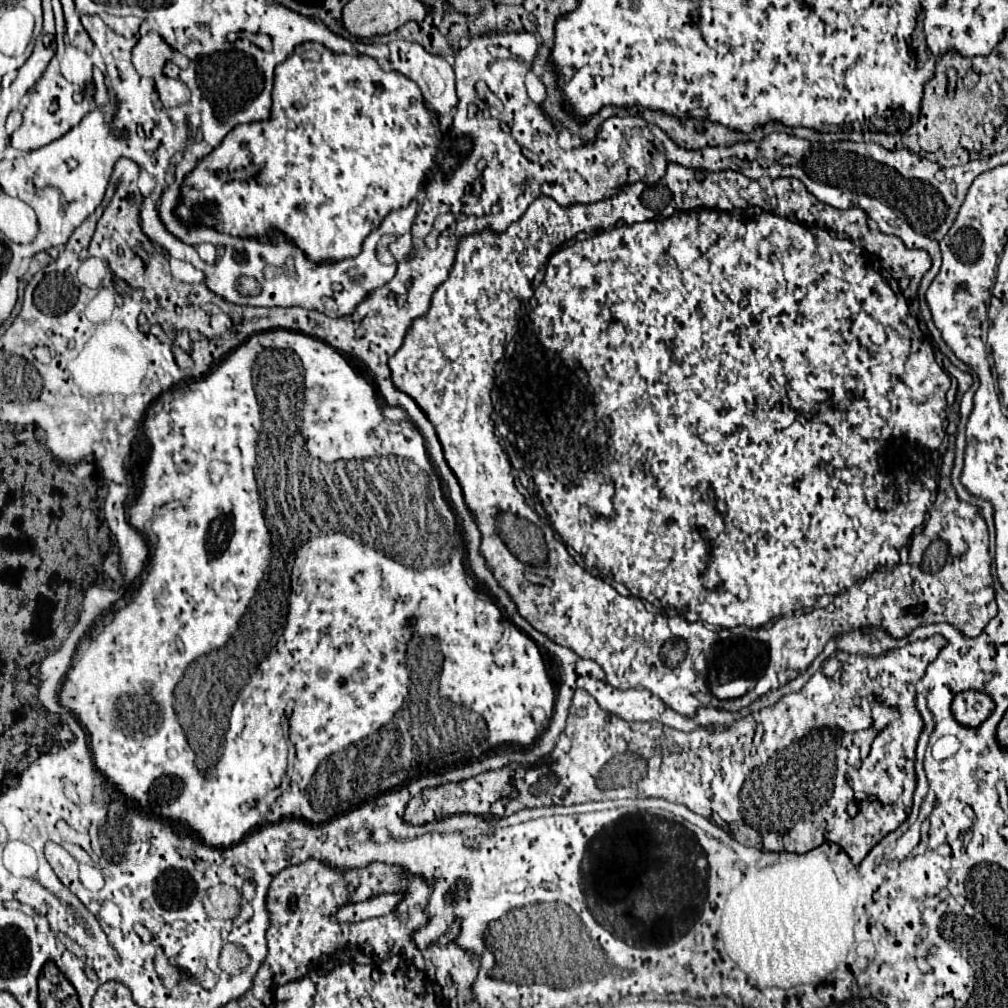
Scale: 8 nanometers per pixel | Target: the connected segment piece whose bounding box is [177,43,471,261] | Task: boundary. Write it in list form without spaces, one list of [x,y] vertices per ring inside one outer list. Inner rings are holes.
[[[303,43],[299,47],[295,47],[293,55],[283,61],[277,69],[275,69],[275,87],[273,87],[273,111],[271,111],[271,119],[269,121],[257,121],[257,123],[247,123],[247,125],[239,125],[235,127],[225,139],[223,143],[213,149],[211,155],[207,155],[197,167],[195,171],[185,179],[183,185],[183,205],[177,209],[177,215],[181,219],[191,219],[191,205],[201,203],[201,201],[209,201],[213,203],[213,211],[205,217],[203,223],[207,225],[215,225],[219,231],[223,233],[231,233],[237,237],[261,237],[267,235],[271,229],[279,229],[283,231],[299,249],[303,249],[303,253],[313,259],[313,261],[341,261],[345,257],[355,257],[361,251],[361,243],[363,239],[375,231],[381,221],[385,219],[387,213],[391,213],[393,209],[401,209],[407,207],[415,195],[419,193],[419,187],[431,177],[431,173],[439,173],[439,175],[451,175],[457,167],[459,161],[463,157],[467,157],[467,153],[471,153],[471,139],[469,137],[455,137],[451,139],[447,145],[445,141],[439,137],[439,113],[431,111],[425,107],[423,101],[423,93],[417,87],[417,83],[413,83],[411,79],[403,77],[397,71],[383,71],[375,59],[369,57],[361,57],[361,55],[333,55],[329,49],[325,49],[319,43]],[[249,167],[257,169],[257,175],[253,181],[245,183],[245,181],[237,181],[235,173],[247,171]]]

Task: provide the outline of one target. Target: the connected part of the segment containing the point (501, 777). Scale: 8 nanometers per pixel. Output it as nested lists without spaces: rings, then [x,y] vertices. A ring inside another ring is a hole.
[[[935,635],[925,641],[909,643],[879,659],[837,653],[839,661],[843,663],[843,669],[833,679],[827,679],[821,671],[817,671],[807,681],[803,691],[785,695],[777,705],[761,709],[759,715],[737,721],[725,731],[711,731],[699,727],[691,733],[681,733],[673,727],[663,727],[657,721],[623,721],[615,715],[607,717],[603,709],[595,709],[595,713],[591,713],[591,709],[583,705],[583,709],[579,709],[579,717],[571,717],[571,721],[567,721],[567,727],[551,753],[551,761],[549,757],[545,757],[541,765],[527,769],[525,779],[517,781],[513,777],[513,769],[503,769],[501,773],[487,771],[461,783],[447,783],[435,789],[425,789],[409,801],[405,809],[405,821],[409,825],[425,825],[459,813],[473,813],[483,817],[485,813],[489,813],[489,805],[499,799],[509,803],[505,805],[505,817],[509,817],[521,809],[547,805],[573,805],[623,797],[661,797],[671,803],[685,805],[693,813],[703,815],[707,819],[719,815],[719,819],[723,819],[729,825],[731,835],[747,847],[757,847],[765,851],[805,853],[813,847],[819,847],[825,841],[833,841],[849,853],[855,865],[859,865],[863,857],[887,833],[895,831],[911,813],[911,799],[915,791],[915,747],[919,733],[923,729],[921,715],[915,709],[915,683],[923,677],[927,665],[937,657],[943,645],[945,639]],[[869,697],[875,697],[881,705],[899,709],[899,719],[891,721],[883,731],[879,731],[869,747],[867,757],[861,757],[861,751],[853,745],[853,735],[873,725]],[[755,723],[761,723],[765,727],[763,741],[757,747],[753,745]],[[859,787],[867,793],[891,793],[891,805],[883,805],[881,801],[873,799],[867,801],[867,805],[861,805],[857,817],[851,817],[847,813],[847,805],[853,801],[853,793]],[[513,791],[517,791],[515,799],[511,797]]]

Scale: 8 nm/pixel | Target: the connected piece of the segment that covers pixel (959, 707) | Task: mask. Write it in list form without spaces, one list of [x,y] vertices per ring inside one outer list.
[[[963,691],[955,695],[951,703],[951,711],[955,719],[963,727],[971,727],[971,729],[979,727],[993,713],[993,709],[995,709],[993,699],[979,691]]]

